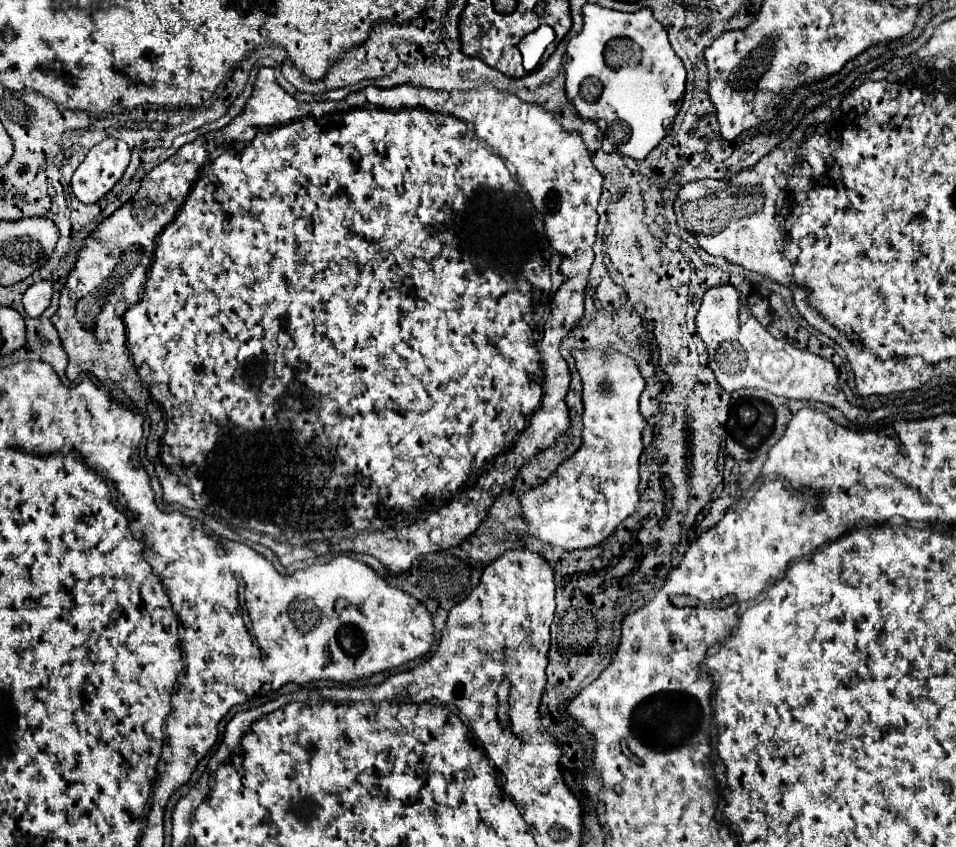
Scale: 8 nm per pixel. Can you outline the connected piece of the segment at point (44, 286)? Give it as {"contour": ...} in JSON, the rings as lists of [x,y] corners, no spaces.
{"contour":[[[36,281],[24,293],[24,311],[28,317],[40,317],[44,309],[50,305],[52,285],[48,281]]]}

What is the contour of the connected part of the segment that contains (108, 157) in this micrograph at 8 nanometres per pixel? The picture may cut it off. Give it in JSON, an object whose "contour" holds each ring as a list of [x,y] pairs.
{"contour":[[[104,139],[94,145],[72,175],[74,195],[82,203],[96,203],[122,177],[130,163],[130,149],[120,139]]]}

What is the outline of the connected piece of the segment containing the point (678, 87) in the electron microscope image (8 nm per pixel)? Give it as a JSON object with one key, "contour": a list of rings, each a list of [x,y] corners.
{"contour":[[[588,3],[582,7],[582,17],[584,17],[582,31],[576,37],[572,37],[566,47],[566,55],[570,59],[562,59],[568,99],[584,119],[592,119],[594,123],[598,123],[604,135],[602,149],[606,153],[618,151],[626,157],[642,161],[670,133],[672,121],[684,97],[686,69],[682,61],[676,57],[668,41],[666,29],[654,19],[650,9],[622,13]]]}

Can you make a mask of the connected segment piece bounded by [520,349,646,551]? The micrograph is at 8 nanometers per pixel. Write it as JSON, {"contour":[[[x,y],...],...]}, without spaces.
{"contour":[[[614,349],[574,351],[572,355],[584,383],[582,447],[544,485],[520,493],[530,535],[564,551],[600,545],[634,513],[640,499],[638,459],[644,447],[642,429],[646,427],[638,405],[646,381],[630,357]]]}

